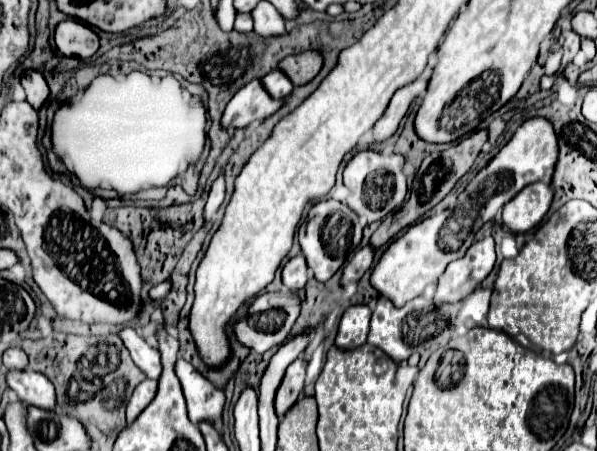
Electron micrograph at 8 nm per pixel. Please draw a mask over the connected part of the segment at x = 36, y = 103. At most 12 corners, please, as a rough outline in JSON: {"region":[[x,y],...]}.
{"region":[[39,71],[21,75],[27,103],[33,109],[47,101],[49,87]]}

